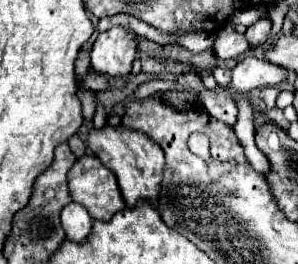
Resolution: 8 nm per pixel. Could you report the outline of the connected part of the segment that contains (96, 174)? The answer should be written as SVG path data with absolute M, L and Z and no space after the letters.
M83 155L67 173L71 199L85 205L93 219L107 221L125 209L115 175L93 155Z

